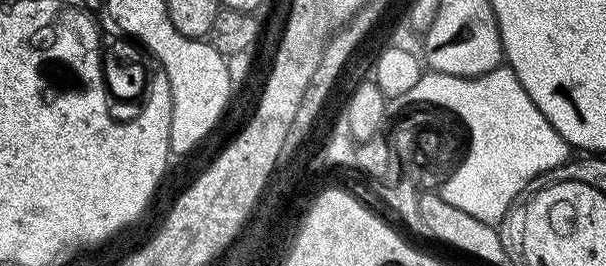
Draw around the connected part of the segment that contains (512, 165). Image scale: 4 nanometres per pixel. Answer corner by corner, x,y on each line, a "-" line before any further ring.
502,64
477,78
425,72
411,91
413,94
425,94
425,98
435,104
461,106
461,114
469,110
469,126
473,126
473,154
449,182
444,200
476,220
499,223
497,221
508,212
509,205
525,194
527,180
570,161
569,143
559,136
547,116
539,112
517,79
516,72
508,65

